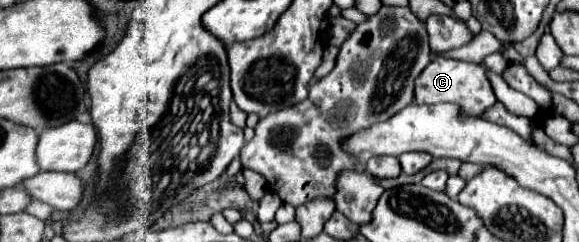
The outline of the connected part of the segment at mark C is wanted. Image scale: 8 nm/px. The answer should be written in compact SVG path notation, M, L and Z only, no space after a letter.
M434 59L416 79L416 99L414 103L456 103L466 115L482 115L496 103L496 95L492 91L486 69L478 63L458 61L458 59Z

